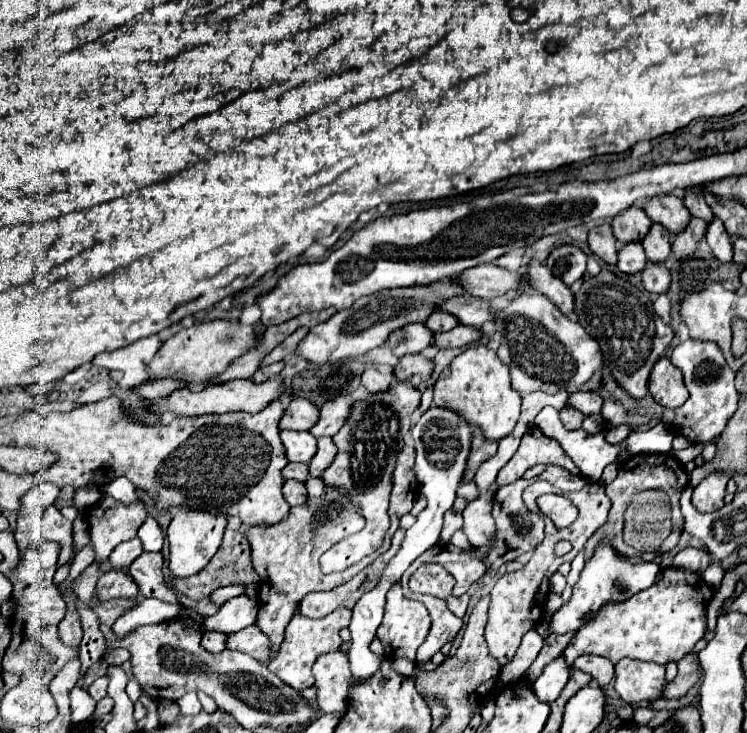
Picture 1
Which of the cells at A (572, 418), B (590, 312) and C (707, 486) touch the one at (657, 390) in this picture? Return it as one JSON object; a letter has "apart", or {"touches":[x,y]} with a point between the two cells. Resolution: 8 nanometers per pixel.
{"A":"apart","B":{"touches":[649,374]},"C":"apart"}

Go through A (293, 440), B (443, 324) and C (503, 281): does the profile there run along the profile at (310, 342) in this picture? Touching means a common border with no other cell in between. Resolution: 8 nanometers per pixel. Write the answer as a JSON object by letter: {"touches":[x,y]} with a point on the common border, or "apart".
{"A":"apart","B":{"touches":[430,314]},"C":{"touches":[460,286]}}

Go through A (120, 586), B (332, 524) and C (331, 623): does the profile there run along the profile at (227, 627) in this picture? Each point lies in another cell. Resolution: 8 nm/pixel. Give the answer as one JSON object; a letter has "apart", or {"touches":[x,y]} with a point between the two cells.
{"A":"apart","B":{"touches":[258,611]},"C":"apart"}

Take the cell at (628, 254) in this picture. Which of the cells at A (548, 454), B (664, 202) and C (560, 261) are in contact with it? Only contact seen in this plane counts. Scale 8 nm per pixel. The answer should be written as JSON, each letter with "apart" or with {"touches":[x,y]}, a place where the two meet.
{"A":"apart","B":"apart","C":"apart"}

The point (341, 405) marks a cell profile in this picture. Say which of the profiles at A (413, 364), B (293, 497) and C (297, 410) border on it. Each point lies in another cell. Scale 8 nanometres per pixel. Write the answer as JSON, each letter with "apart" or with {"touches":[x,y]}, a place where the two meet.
{"A":"apart","B":"apart","C":{"touches":[317,419]}}

